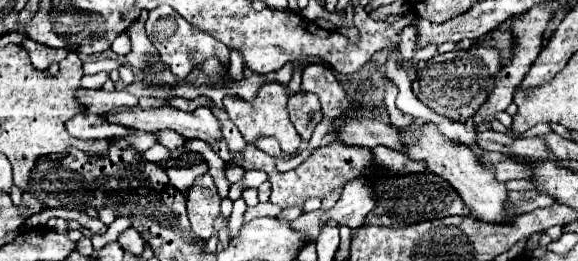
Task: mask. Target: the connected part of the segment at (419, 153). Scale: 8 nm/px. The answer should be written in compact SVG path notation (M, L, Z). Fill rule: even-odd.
M418 122L404 126L398 130L404 146L404 154L412 160L420 160L426 164L426 168L440 178L444 178L464 200L464 204L470 208L470 216L474 216L480 222L488 224L512 224L512 220L518 216L512 210L512 204L508 202L508 188L504 182L498 182L492 168L482 164L470 146L446 138L436 124L432 122Z

